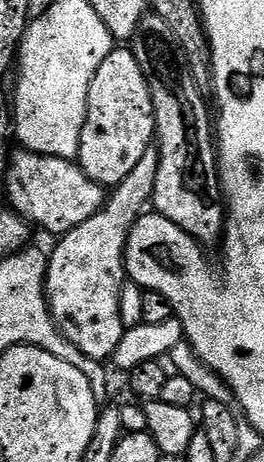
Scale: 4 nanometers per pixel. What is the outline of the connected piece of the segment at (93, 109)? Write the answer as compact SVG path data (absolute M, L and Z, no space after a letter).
M112 48L101 60L93 84L89 84L87 115L81 132L77 165L97 185L114 188L133 172L141 156L152 149L155 138L155 113L145 76L130 48Z

